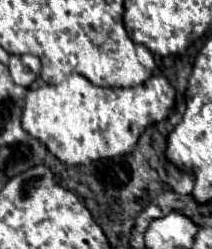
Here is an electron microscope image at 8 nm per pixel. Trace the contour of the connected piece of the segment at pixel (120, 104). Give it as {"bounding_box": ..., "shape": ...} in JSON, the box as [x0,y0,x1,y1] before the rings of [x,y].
{"bounding_box":[21,74,175,166],"shape":[[[69,74],[67,80],[57,86],[43,84],[37,88],[33,86],[27,92],[21,124],[23,124],[23,130],[27,130],[33,138],[43,142],[49,148],[49,152],[55,154],[63,164],[81,166],[81,164],[91,164],[95,160],[133,152],[141,132],[149,124],[165,120],[173,102],[175,102],[175,90],[165,76],[151,76],[147,82],[139,86],[131,86],[131,88],[101,88],[91,84],[81,74]]]}

